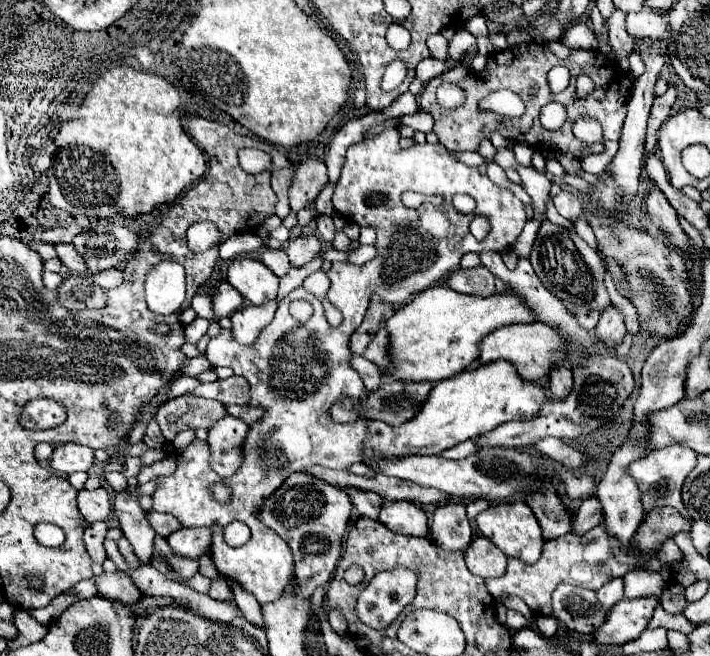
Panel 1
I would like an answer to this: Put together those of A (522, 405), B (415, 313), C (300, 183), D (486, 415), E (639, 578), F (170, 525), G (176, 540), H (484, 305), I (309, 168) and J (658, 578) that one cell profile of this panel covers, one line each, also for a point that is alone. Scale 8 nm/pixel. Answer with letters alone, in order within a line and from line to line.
A D
B H
C I
E J
F
G

